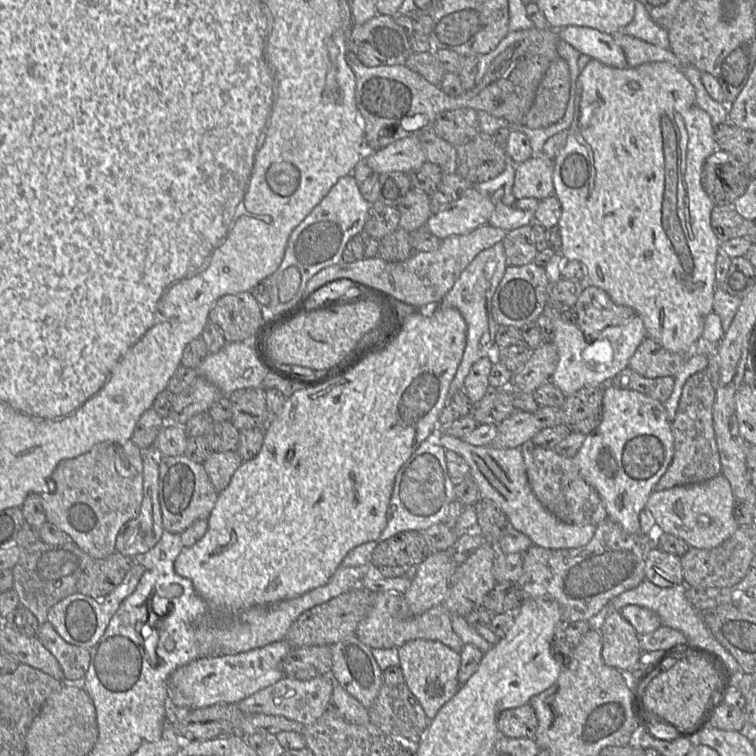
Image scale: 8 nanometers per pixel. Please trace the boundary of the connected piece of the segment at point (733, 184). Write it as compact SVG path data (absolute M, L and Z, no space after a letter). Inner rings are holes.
M716 149L703 164L702 187L715 206L733 206L750 180L744 165L724 150Z

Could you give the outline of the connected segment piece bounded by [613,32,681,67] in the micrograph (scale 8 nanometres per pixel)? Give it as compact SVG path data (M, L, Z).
M623 32L613 34L615 43L623 50L627 66L637 67L648 62L669 62L681 66L678 58L669 48L662 48Z

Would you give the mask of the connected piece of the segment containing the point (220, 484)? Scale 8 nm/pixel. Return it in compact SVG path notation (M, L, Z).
M237 451L212 452L202 463L216 491L222 492L243 459Z

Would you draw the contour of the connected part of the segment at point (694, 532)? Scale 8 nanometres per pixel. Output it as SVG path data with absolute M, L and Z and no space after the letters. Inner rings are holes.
M720 474L699 484L675 486L664 491L654 490L646 508L656 521L656 533L674 535L693 548L712 549L731 537L739 527L733 515L734 503L731 485Z

